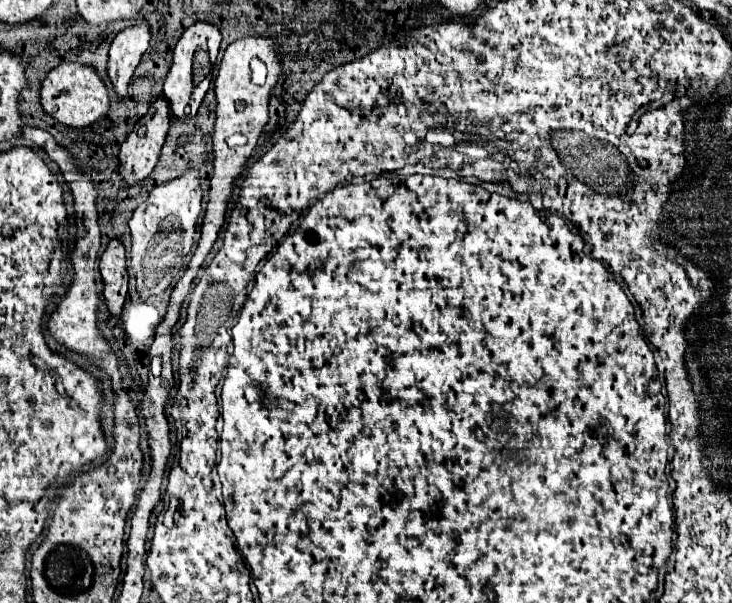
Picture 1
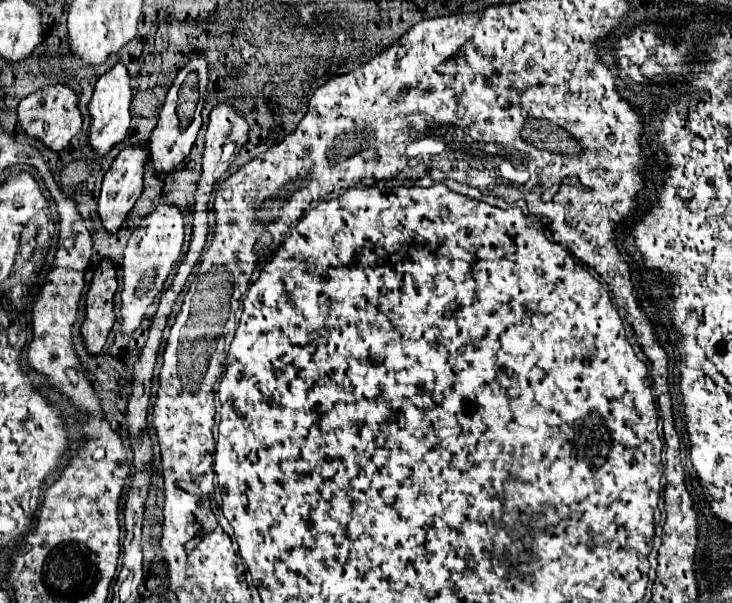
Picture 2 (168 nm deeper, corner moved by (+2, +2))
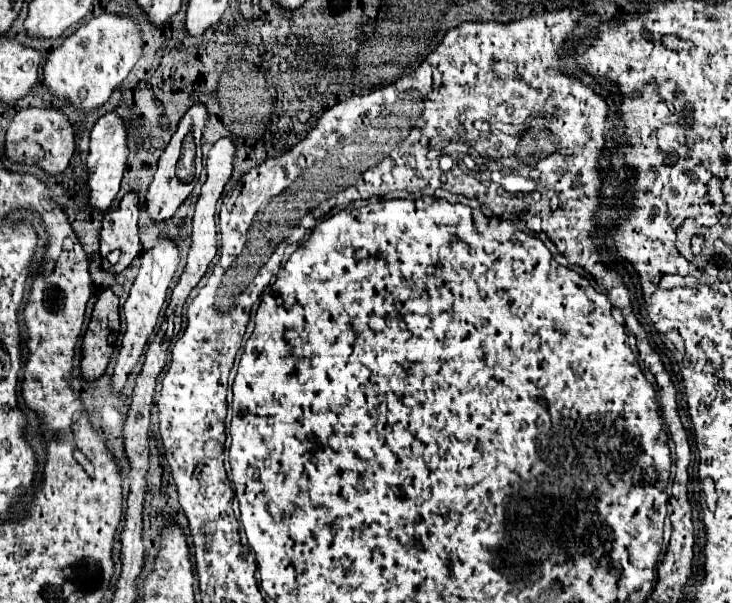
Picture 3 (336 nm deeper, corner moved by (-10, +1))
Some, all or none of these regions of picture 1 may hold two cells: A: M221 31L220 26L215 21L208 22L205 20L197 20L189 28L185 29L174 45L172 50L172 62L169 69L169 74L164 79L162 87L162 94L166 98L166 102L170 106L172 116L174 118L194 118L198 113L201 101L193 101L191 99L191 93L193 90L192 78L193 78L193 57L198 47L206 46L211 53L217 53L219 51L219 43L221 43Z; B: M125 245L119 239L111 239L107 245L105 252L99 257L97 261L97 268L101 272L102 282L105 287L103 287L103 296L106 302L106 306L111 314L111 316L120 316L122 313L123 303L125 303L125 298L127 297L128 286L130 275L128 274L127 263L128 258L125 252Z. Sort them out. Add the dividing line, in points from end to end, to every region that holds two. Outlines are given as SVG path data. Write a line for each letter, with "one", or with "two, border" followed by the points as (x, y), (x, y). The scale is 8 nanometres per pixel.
A: one
B: one

